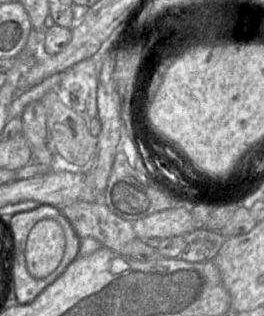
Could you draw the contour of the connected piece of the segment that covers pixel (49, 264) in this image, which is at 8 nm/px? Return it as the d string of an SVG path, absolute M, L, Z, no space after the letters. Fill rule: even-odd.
M53 219L38 221L28 234L24 257L31 277L43 279L60 264L65 251L65 235Z

